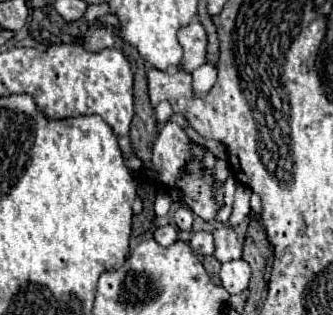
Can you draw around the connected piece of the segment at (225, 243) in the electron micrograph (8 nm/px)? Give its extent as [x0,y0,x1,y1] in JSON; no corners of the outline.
[214,228,243,262]

